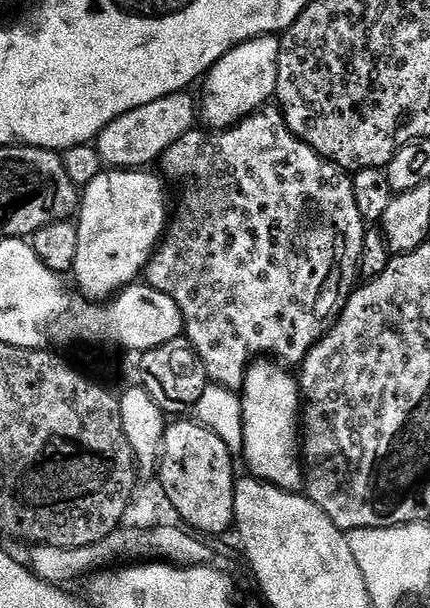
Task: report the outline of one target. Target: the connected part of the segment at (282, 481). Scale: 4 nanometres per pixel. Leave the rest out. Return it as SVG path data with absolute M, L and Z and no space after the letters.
M267 358L256 359L248 367L241 389L241 443L250 475L286 492L299 492L305 484L301 463L301 389L298 379L287 372L290 371L284 365Z

